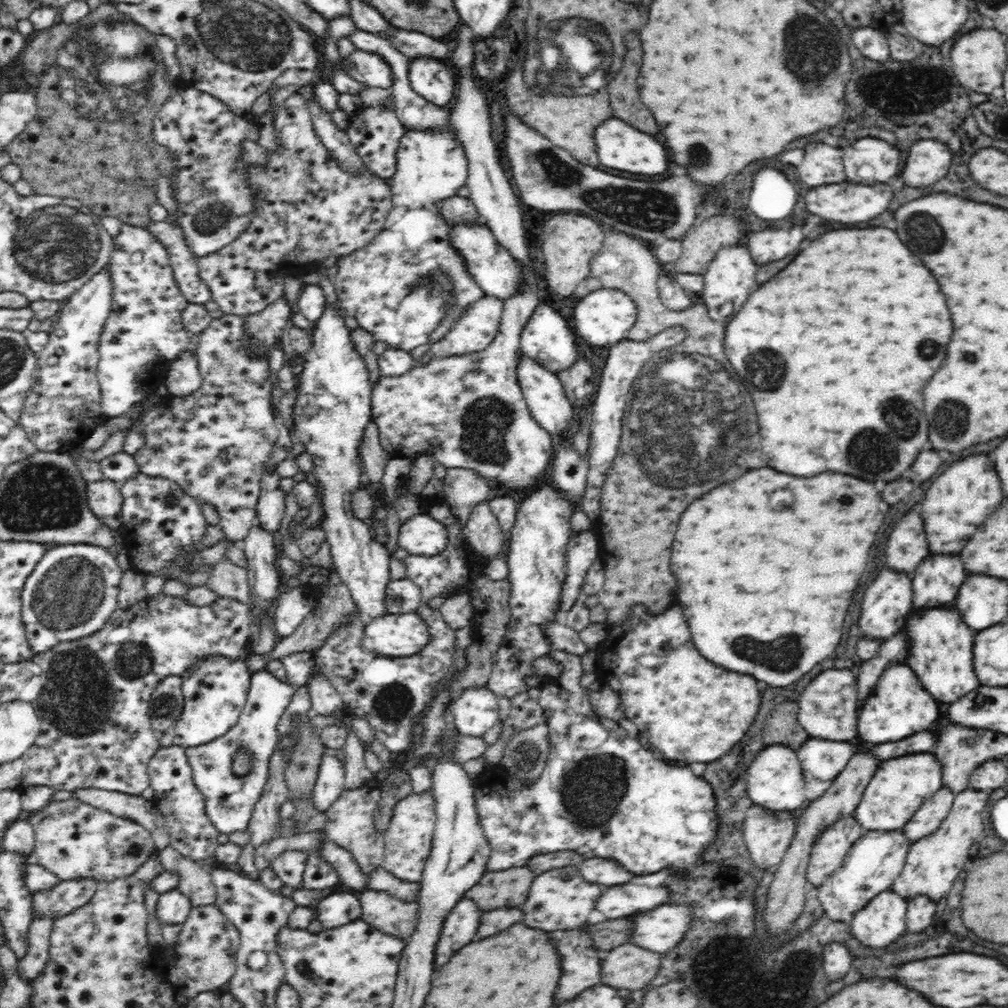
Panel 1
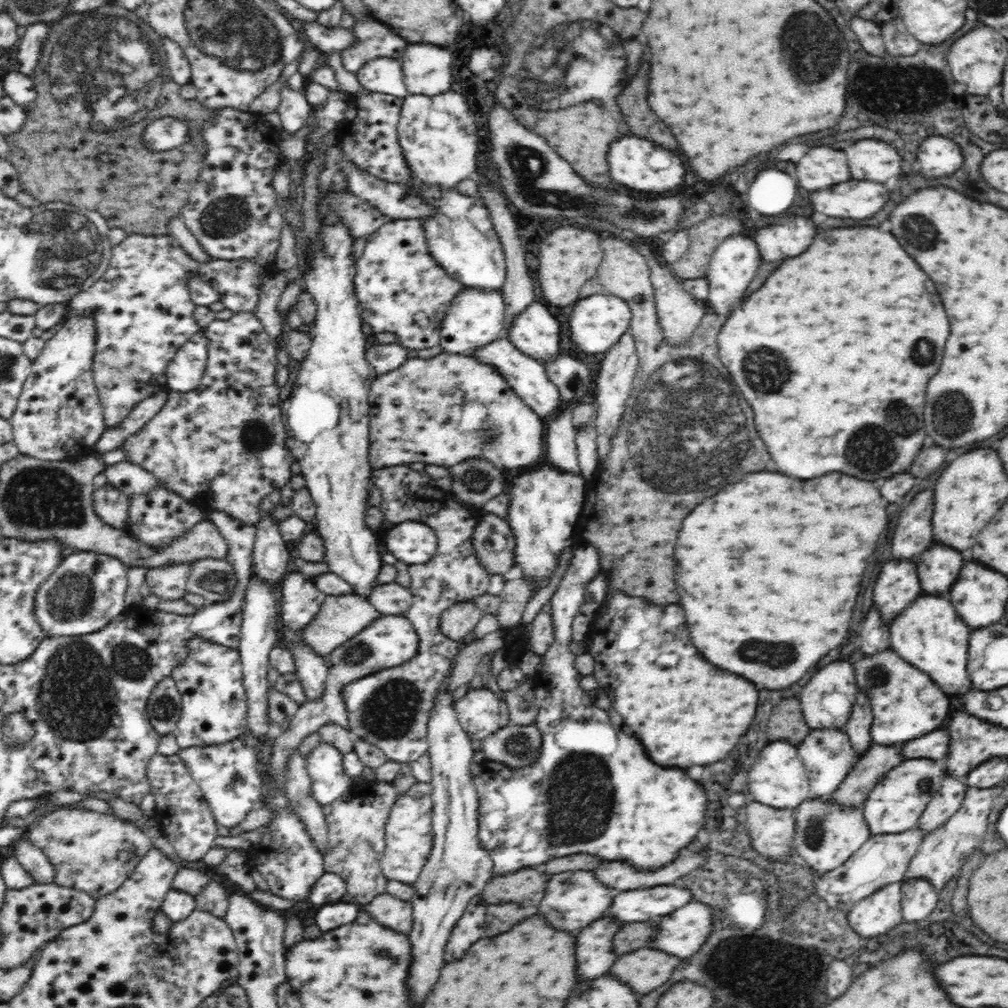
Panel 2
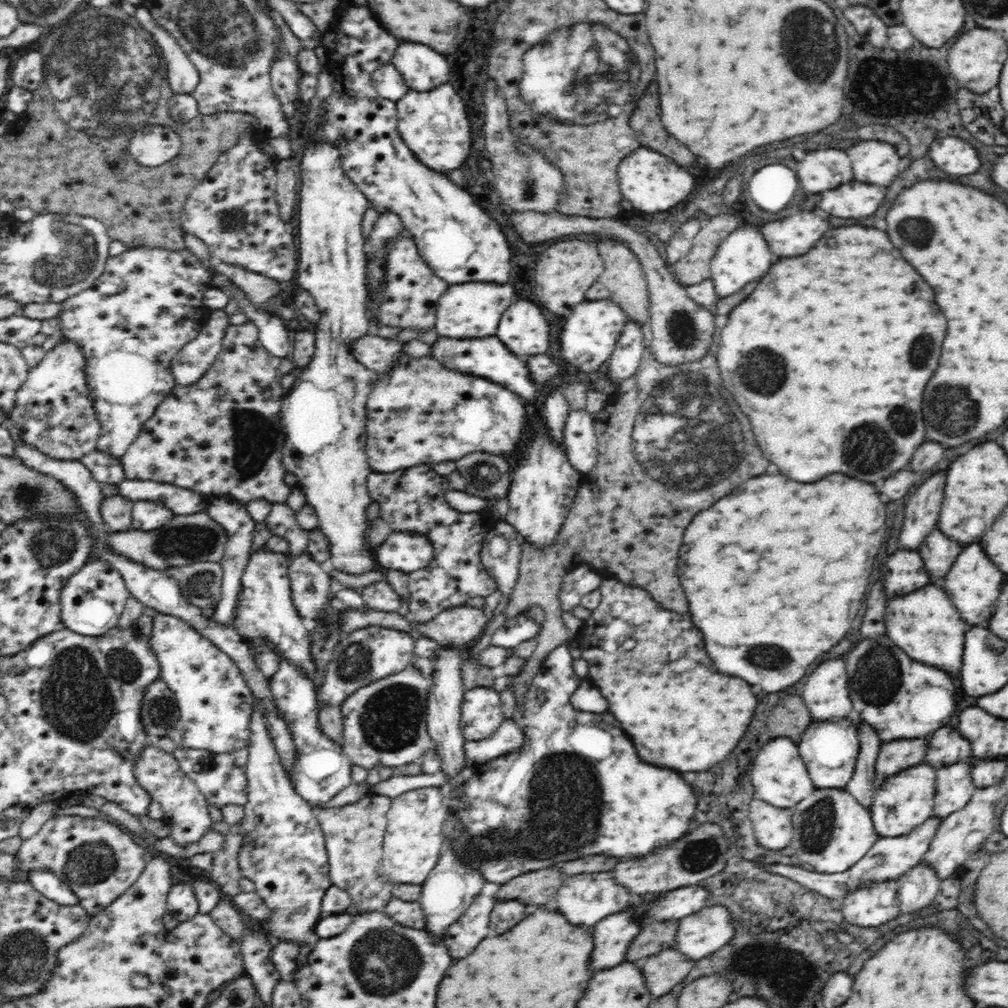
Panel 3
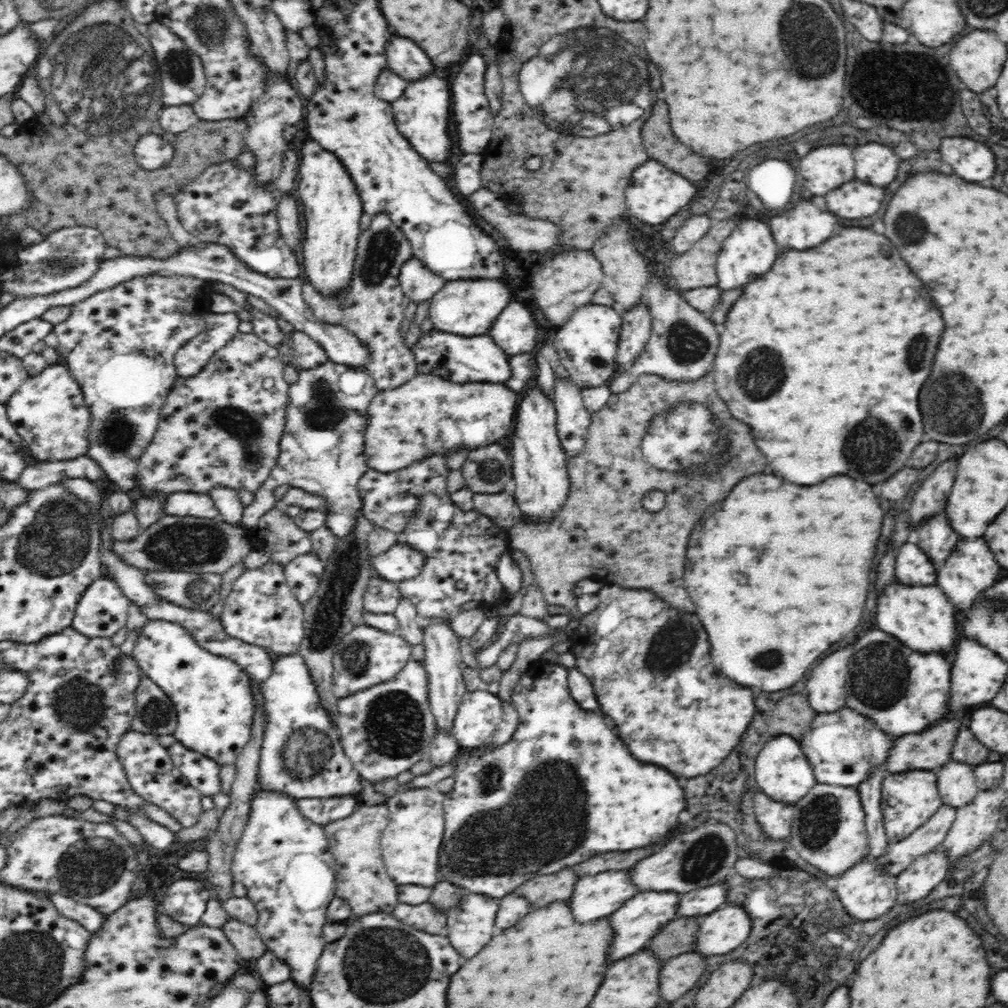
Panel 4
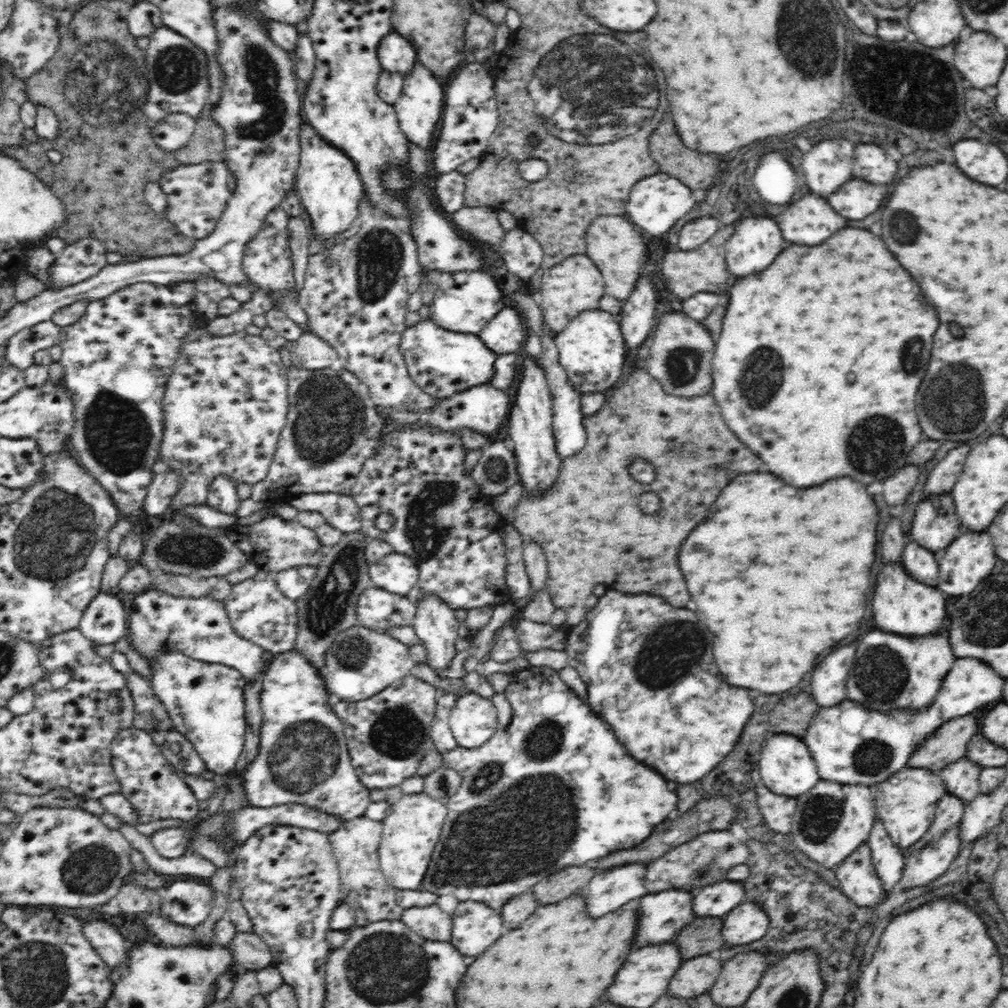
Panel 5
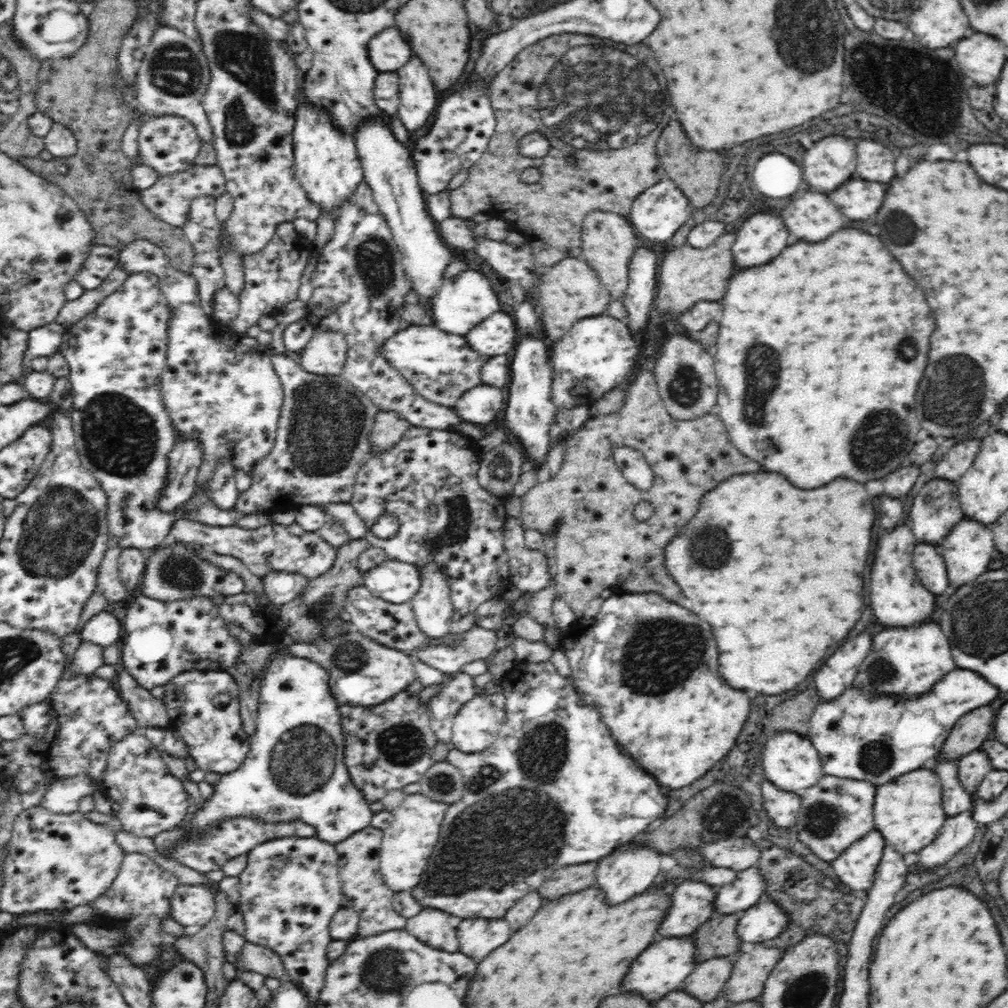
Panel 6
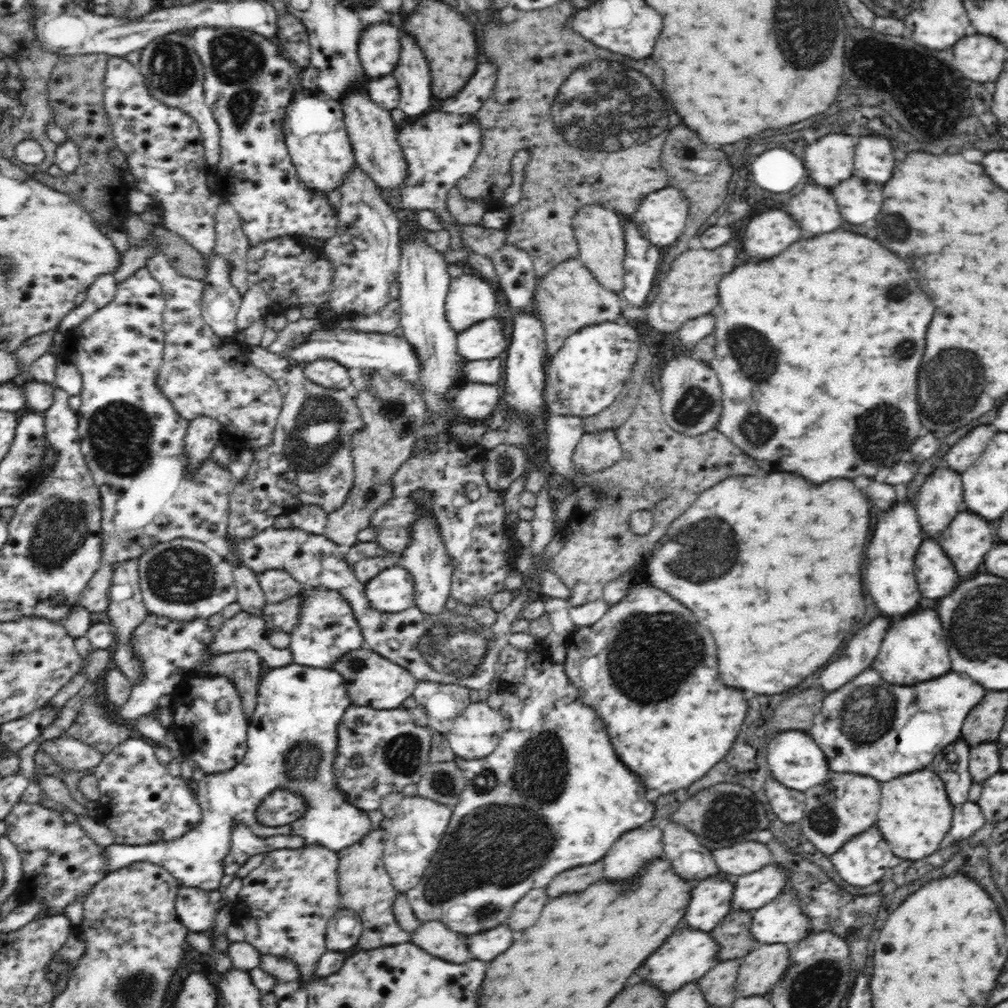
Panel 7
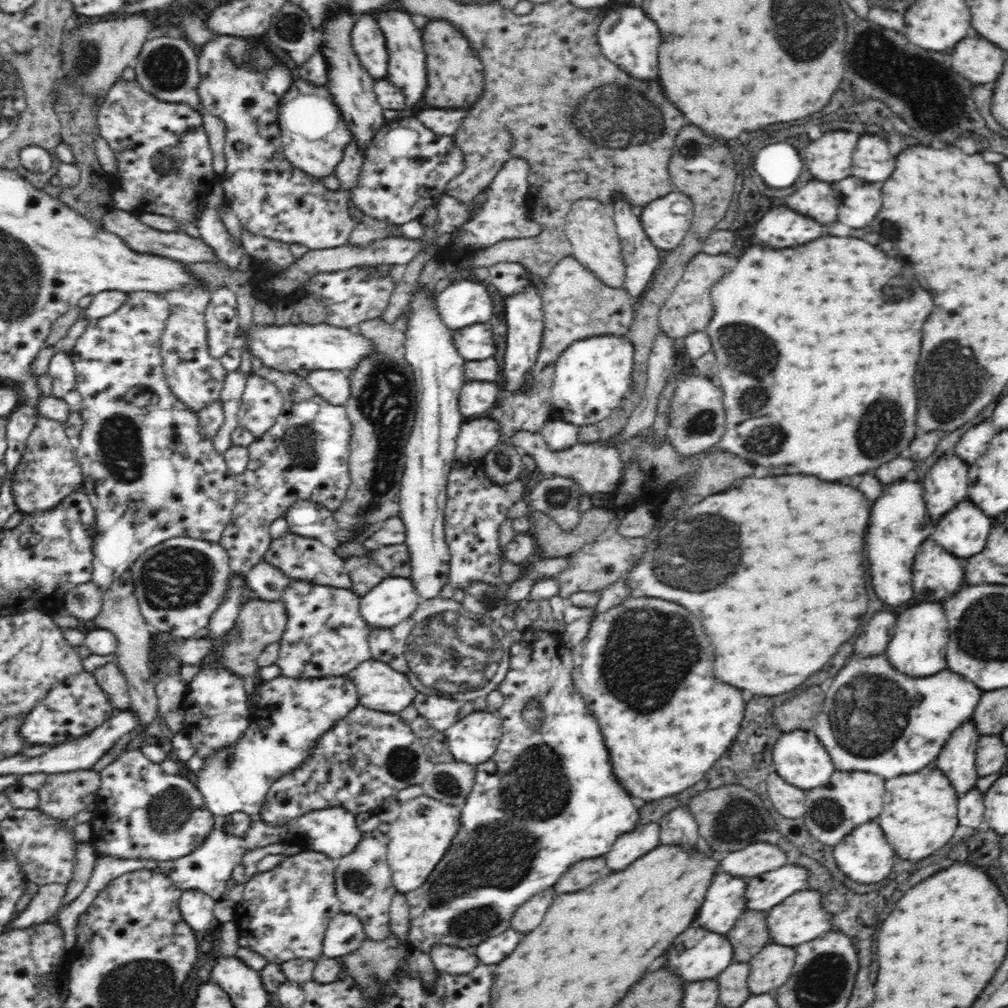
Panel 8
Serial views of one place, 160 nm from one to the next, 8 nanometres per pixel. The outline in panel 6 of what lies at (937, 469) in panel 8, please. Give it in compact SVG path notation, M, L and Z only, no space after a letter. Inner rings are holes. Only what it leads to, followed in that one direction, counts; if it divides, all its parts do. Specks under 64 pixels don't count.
M942 478L930 480L914 498L908 516L912 520L908 522L909 527L916 538L928 544L942 542L948 536L948 532L964 518L958 504L956 486Z

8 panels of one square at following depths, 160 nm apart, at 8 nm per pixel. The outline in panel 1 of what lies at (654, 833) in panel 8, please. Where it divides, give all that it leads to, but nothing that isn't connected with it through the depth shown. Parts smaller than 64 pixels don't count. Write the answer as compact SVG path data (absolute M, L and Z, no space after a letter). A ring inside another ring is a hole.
M576 866L554 868L540 876L534 876L530 896L524 902L524 922L532 928L542 928L546 932L554 930L574 930L587 924L588 914L594 910L602 888L598 884L586 882Z

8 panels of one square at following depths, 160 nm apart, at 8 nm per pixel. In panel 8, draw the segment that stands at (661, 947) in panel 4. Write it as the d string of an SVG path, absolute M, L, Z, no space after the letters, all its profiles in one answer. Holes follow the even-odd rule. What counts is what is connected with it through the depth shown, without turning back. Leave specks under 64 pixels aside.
M744 910L725 936L732 945L734 962L748 963L771 942L766 911Z

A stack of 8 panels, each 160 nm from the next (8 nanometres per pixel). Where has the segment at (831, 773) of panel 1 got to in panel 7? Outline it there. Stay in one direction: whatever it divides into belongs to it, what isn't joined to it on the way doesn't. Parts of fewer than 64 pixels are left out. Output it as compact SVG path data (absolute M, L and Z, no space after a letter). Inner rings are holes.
M865 668L854 680L830 692L824 698L822 710L814 716L810 734L815 743L826 754L832 772L852 772L872 776L880 782L888 782L902 774L927 768L929 764L956 739L962 735L962 724L968 712L982 700L986 690L972 682L968 676L950 672L936 680L922 682L916 686L886 684L874 668Z

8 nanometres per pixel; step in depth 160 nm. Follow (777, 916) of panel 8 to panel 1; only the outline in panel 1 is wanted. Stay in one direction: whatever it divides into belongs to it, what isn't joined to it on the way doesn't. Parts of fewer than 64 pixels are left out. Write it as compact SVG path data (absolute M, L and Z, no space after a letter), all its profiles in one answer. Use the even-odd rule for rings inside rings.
M662 904L652 912L634 914L630 941L655 953L670 952L676 948L690 927L688 905Z

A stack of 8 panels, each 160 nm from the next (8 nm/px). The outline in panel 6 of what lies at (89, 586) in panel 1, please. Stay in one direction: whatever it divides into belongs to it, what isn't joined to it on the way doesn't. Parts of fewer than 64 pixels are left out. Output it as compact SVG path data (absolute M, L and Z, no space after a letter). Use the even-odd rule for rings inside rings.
M103 609L84 624L80 633L83 641L105 647L115 643L120 644L120 632L122 632L120 621Z

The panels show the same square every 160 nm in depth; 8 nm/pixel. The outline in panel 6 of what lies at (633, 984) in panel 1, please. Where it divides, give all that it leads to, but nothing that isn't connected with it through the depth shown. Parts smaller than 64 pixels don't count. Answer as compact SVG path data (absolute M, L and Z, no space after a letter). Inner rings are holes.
M714 957L697 963L682 982L680 990L703 1003L712 1002L722 994L726 980L730 978L732 964L733 958L728 957Z

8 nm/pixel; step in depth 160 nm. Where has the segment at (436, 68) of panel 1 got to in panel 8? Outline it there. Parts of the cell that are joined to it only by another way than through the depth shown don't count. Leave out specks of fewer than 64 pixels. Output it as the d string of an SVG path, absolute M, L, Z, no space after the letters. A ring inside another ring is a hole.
M362 13L356 16L352 28L352 48L362 66L377 80L387 76L388 51L386 41L375 16Z

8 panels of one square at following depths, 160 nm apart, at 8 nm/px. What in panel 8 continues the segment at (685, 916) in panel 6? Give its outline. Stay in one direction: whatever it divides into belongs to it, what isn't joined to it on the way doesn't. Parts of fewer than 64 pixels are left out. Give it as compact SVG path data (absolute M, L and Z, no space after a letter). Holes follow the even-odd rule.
M714 876L714 882L708 888L706 900L694 920L694 926L708 928L712 932L726 935L734 926L738 916L746 910L746 884L745 877Z

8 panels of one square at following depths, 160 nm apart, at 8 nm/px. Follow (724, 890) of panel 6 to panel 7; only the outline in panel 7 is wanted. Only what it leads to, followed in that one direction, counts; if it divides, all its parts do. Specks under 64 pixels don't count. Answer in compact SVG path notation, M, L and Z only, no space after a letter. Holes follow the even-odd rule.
M776 862L756 872L735 877L731 910L753 912L762 908L782 893L788 878L788 872Z

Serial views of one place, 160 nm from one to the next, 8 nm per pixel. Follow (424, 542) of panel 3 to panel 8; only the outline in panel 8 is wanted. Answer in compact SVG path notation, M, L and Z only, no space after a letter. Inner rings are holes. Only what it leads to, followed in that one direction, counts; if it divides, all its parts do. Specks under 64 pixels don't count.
M387 576L360 597L359 611L371 629L386 629L412 616L422 601L410 577Z

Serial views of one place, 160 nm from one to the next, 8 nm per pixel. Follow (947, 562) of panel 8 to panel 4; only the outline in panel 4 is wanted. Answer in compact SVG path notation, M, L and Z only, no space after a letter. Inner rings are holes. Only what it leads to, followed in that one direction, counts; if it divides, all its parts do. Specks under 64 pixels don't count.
M904 544L896 556L896 578L902 584L928 586L936 582L936 570L916 544Z

